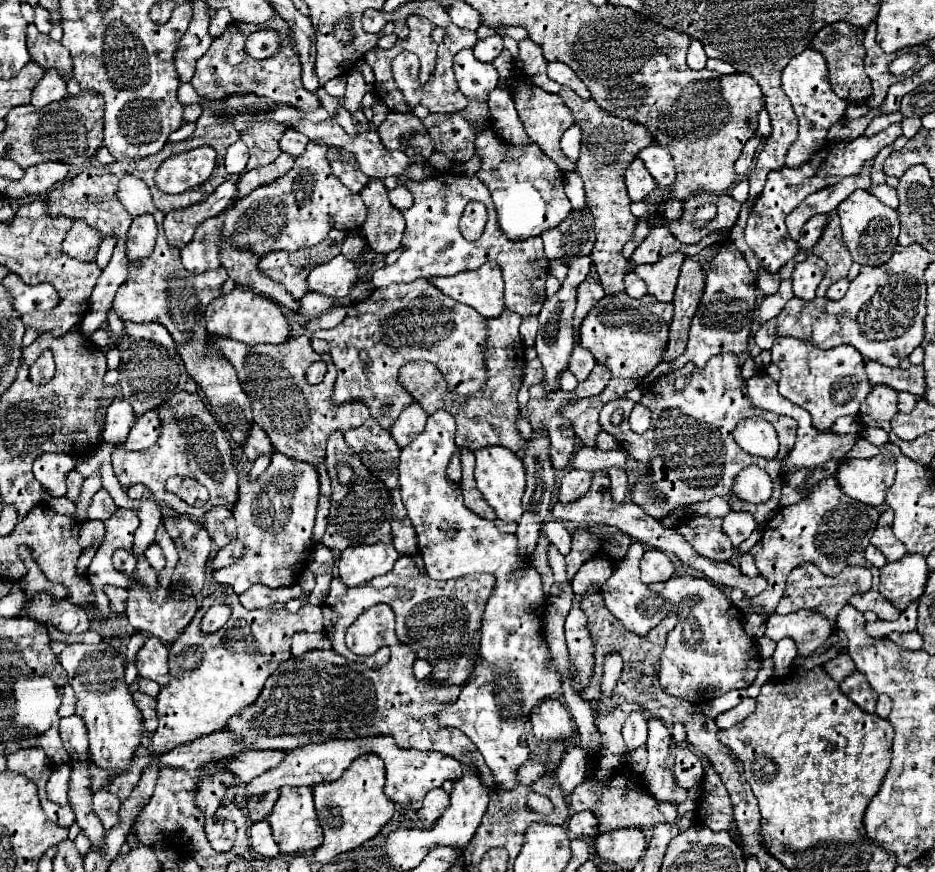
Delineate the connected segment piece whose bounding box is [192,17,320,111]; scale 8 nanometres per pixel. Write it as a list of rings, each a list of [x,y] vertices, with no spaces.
[[[274,19],[268,25],[274,31],[278,31],[282,35],[282,47],[278,49],[278,55],[272,55],[270,59],[252,59],[250,55],[246,55],[244,43],[248,39],[250,33],[258,31],[260,27],[256,25],[248,25],[248,23],[230,23],[228,29],[216,37],[208,49],[206,55],[202,55],[198,59],[196,65],[196,73],[192,77],[192,85],[198,91],[198,95],[202,97],[222,97],[222,95],[232,95],[232,93],[244,93],[244,91],[252,91],[256,95],[266,95],[266,97],[274,97],[274,101],[282,101],[282,103],[290,103],[296,105],[302,111],[314,111],[320,101],[316,95],[308,93],[302,87],[302,71],[300,71],[300,61],[298,61],[298,53],[296,47],[292,43],[290,37],[290,25],[284,19]]]

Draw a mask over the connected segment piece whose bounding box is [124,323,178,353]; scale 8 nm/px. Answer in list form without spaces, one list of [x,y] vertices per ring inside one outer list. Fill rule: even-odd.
[[[124,323],[124,329],[128,335],[138,337],[138,339],[150,339],[154,343],[160,343],[166,349],[172,349],[178,353],[178,345],[170,337],[170,333],[160,325],[160,323]]]

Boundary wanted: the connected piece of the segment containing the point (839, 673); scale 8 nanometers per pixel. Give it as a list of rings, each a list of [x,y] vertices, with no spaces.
[[[838,655],[834,659],[830,659],[828,663],[822,665],[824,671],[838,683],[840,679],[848,677],[852,671],[854,671],[854,661],[848,657],[848,655]]]

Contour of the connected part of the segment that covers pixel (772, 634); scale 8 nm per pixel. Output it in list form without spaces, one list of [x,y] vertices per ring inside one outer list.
[[[798,611],[790,615],[774,613],[766,621],[766,637],[770,637],[772,641],[792,637],[798,645],[797,655],[803,657],[820,647],[832,631],[834,623],[812,611]]]

